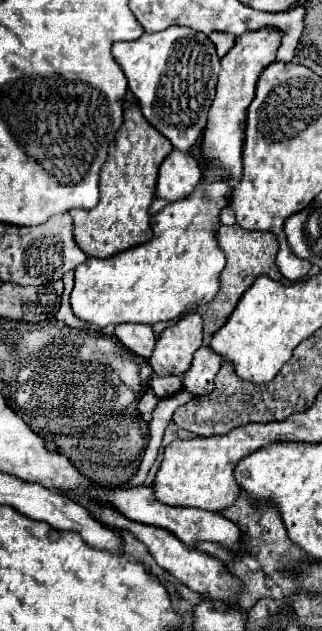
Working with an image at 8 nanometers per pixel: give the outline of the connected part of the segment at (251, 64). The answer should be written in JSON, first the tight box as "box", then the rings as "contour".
{"box":[201,29,281,205],"contour":[[[261,29],[253,33],[245,33],[237,37],[235,47],[221,59],[221,71],[219,71],[219,81],[217,81],[217,95],[211,103],[209,109],[209,123],[203,133],[201,141],[201,153],[205,167],[213,167],[221,171],[219,179],[227,185],[227,195],[225,195],[225,205],[231,201],[233,189],[239,185],[243,173],[243,137],[245,137],[245,119],[247,119],[247,107],[251,105],[255,97],[255,83],[259,73],[275,61],[275,51],[281,43],[281,33],[275,29]]]}

